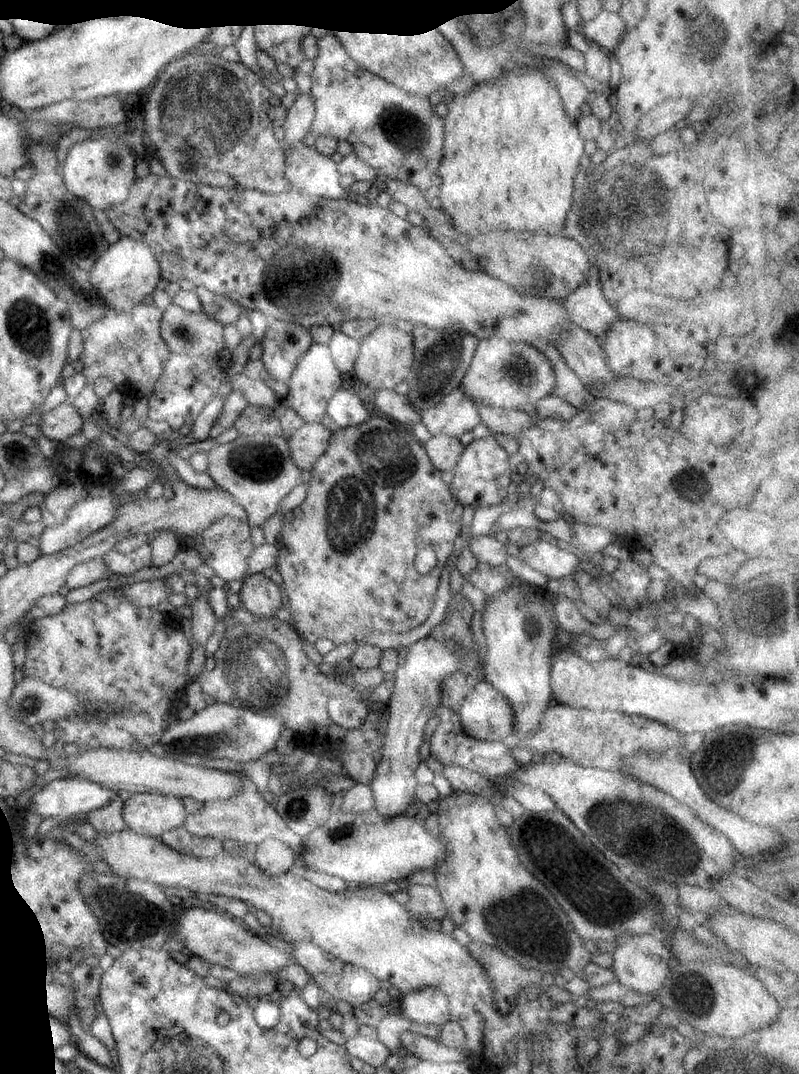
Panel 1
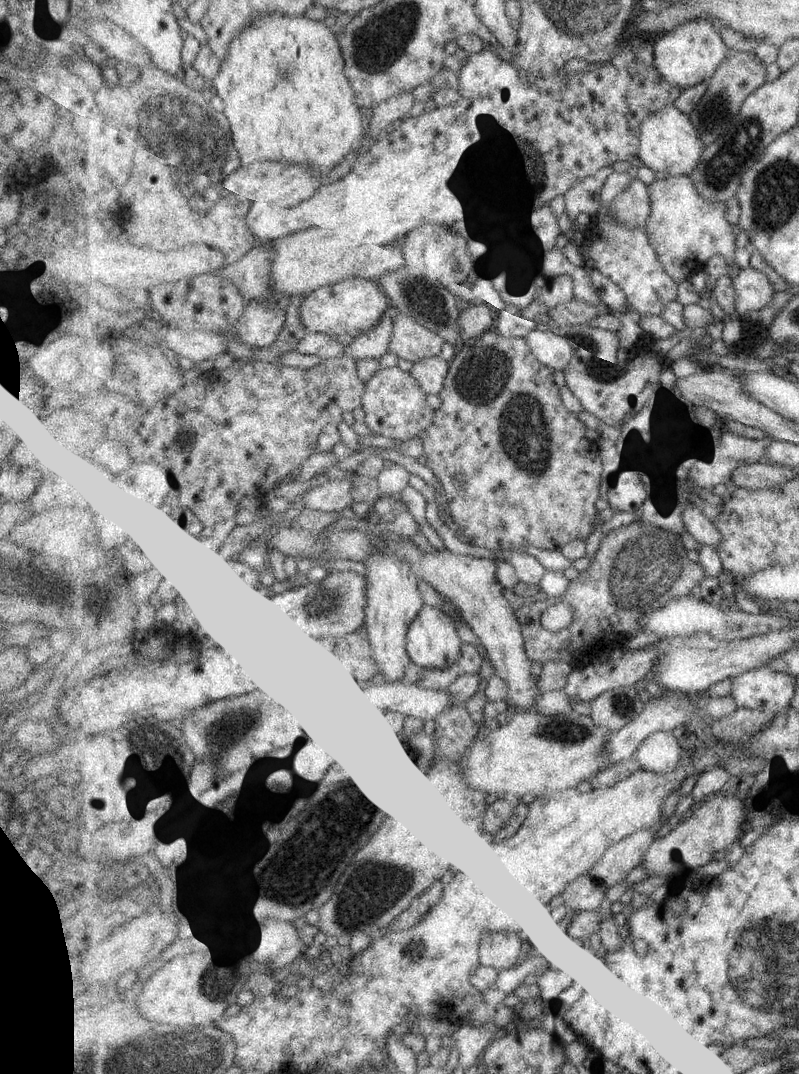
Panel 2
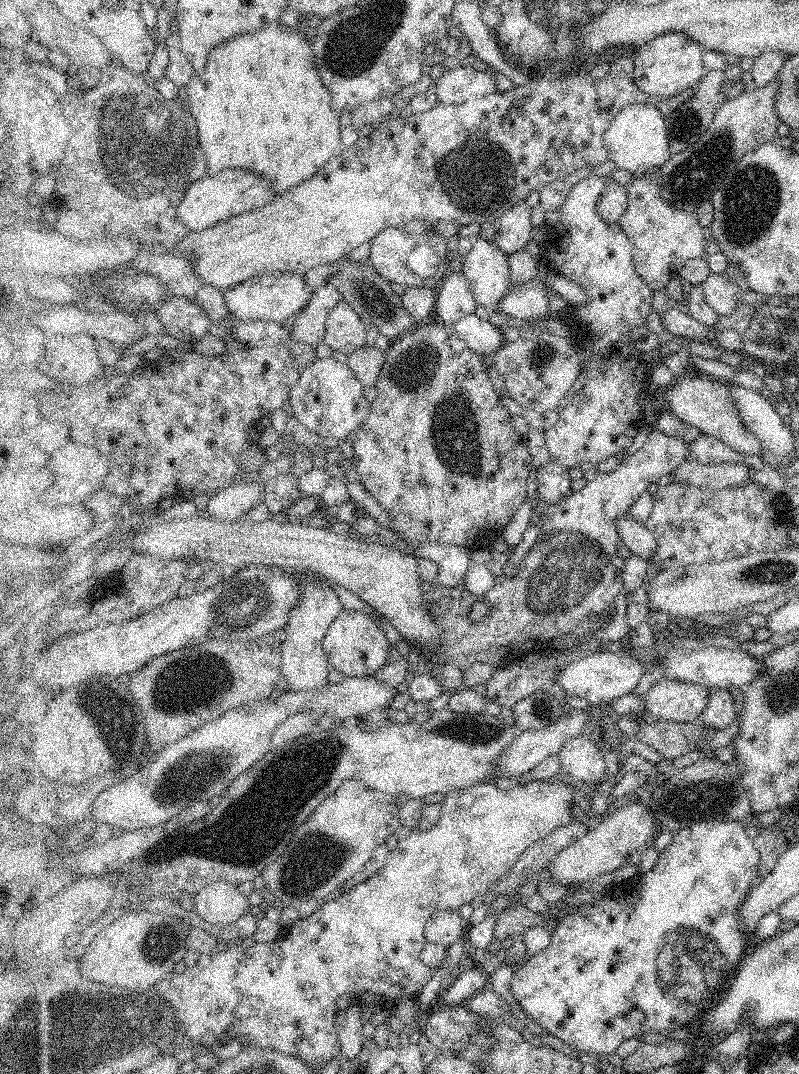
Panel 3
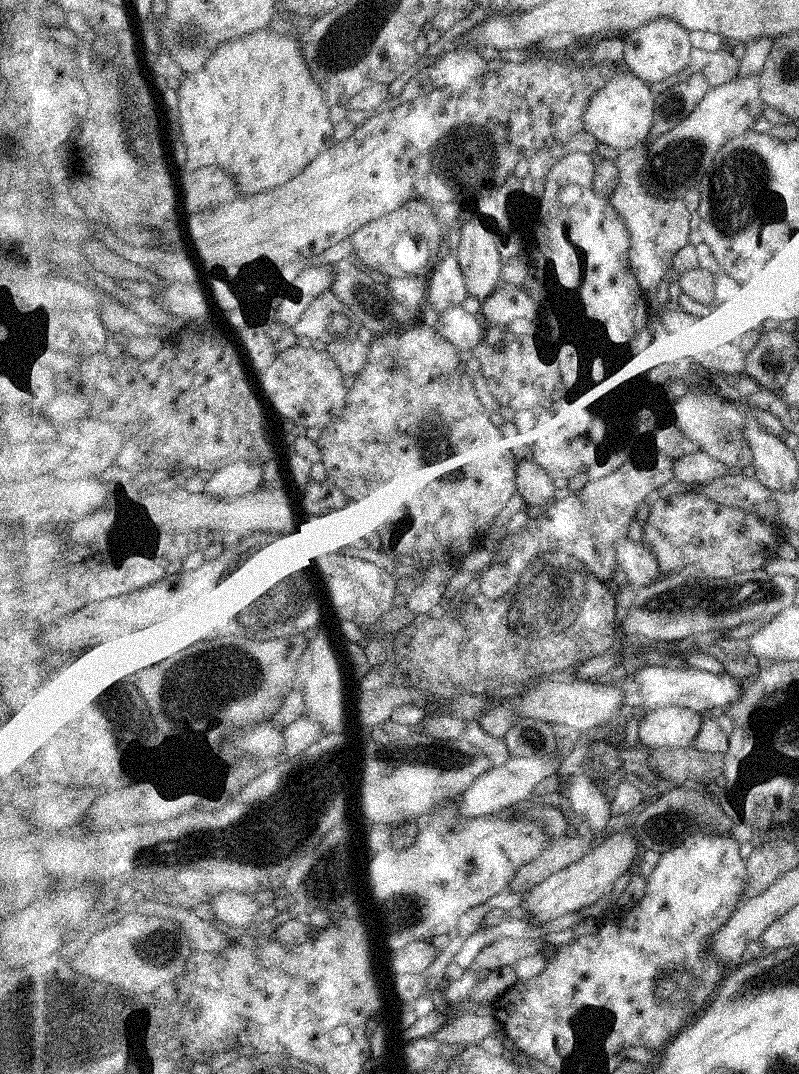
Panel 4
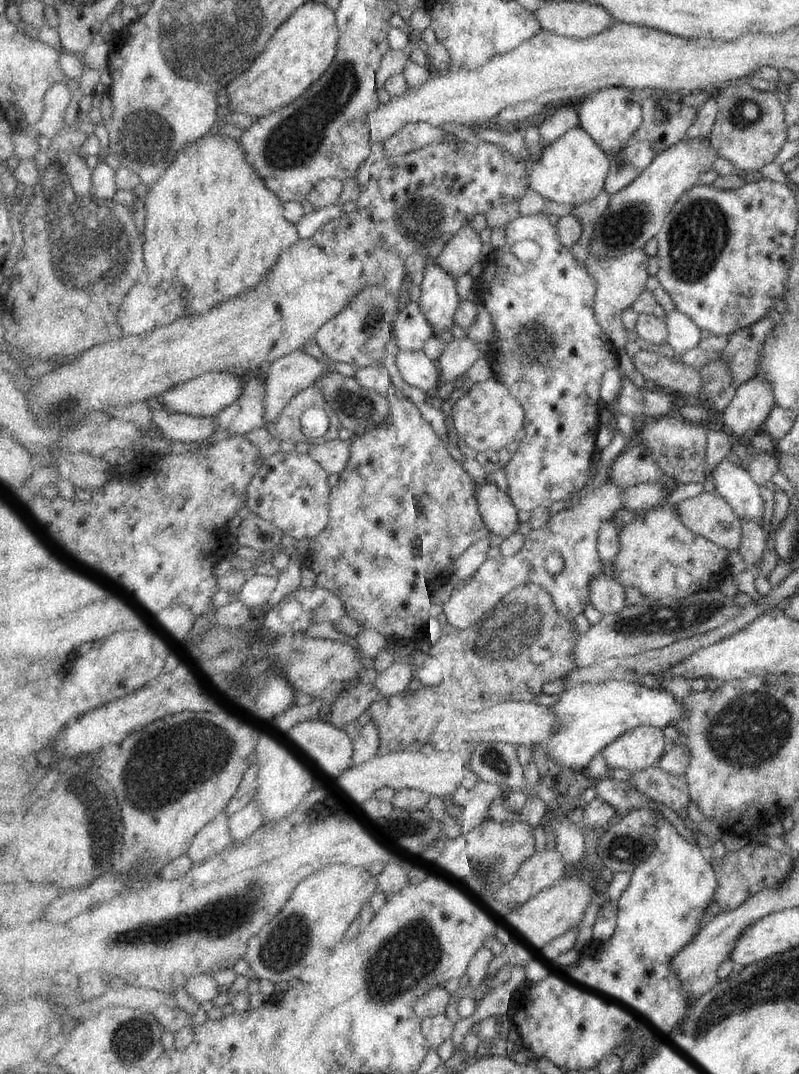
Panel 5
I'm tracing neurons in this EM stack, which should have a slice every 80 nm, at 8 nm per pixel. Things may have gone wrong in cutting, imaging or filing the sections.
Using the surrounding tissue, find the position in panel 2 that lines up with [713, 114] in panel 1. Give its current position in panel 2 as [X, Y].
[88, 57]

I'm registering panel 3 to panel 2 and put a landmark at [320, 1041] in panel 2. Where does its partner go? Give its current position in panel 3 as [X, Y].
[266, 1005]

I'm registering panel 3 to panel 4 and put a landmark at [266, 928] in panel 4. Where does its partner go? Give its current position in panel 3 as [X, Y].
[242, 923]

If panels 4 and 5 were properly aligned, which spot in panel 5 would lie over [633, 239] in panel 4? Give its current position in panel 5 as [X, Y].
[592, 290]

